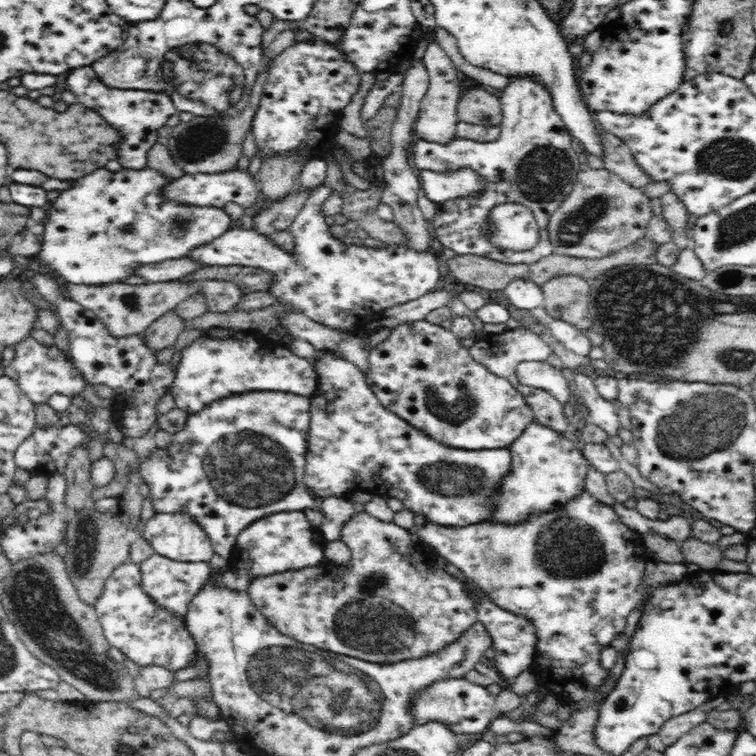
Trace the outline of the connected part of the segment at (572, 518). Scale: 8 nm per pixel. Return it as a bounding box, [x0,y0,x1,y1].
[415,488,660,712]

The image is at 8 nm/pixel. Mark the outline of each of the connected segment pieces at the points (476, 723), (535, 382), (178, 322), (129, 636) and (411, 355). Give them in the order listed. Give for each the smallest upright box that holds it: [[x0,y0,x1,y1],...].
[[411,677,502,734],[516,361,570,406],[145,310,186,352],[95,561,197,672],[364,319,536,451]]

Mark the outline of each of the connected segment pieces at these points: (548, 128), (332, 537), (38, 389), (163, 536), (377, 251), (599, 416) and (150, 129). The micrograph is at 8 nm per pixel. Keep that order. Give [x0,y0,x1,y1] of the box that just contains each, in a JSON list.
[[412,76,585,264],[319,496,356,541],[4,336,86,404],[142,513,214,563],[188,189,440,333],[574,372,620,436],[66,65,178,170]]

